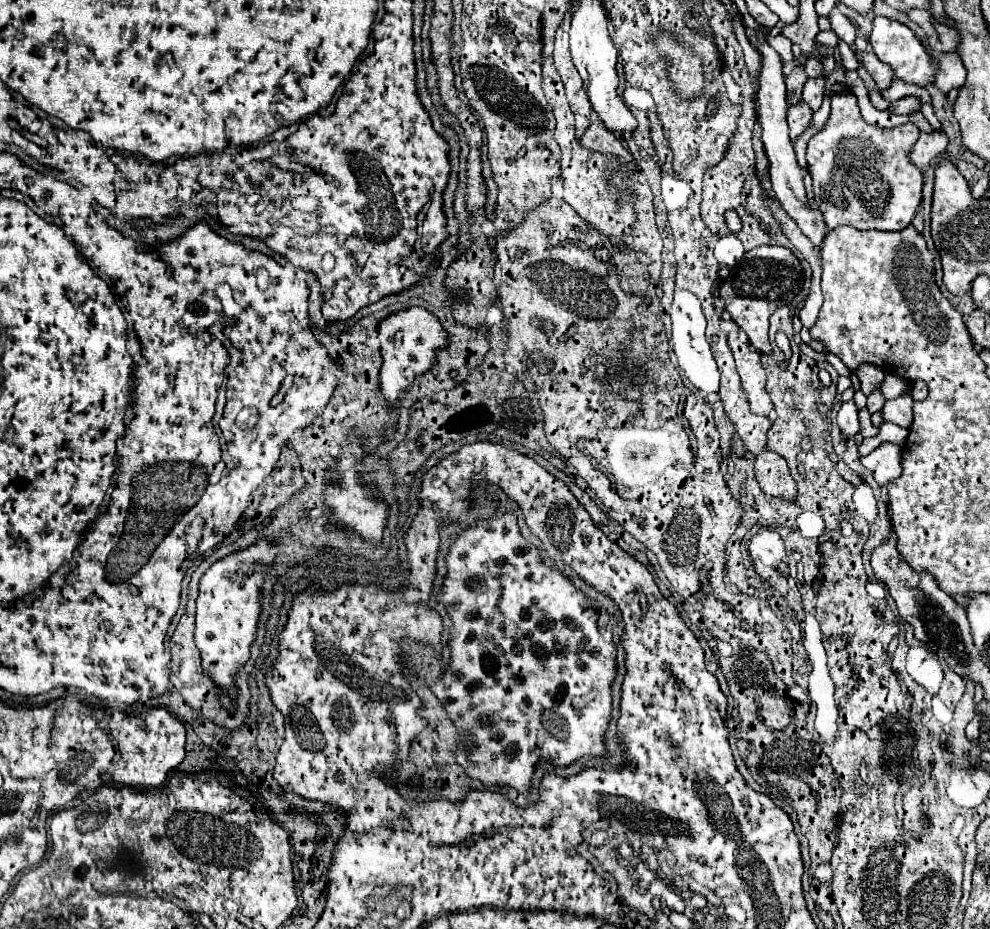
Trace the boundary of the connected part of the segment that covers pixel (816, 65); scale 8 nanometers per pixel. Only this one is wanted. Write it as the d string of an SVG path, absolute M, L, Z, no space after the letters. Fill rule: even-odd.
M808 56L808 60L806 60L806 64L804 64L804 69L809 78L817 78L822 77L822 64L816 60L816 58L812 58L812 56Z

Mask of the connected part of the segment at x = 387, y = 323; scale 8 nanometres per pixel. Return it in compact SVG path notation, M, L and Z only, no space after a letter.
M408 308L396 314L390 314L380 322L380 344L382 344L382 370L380 370L380 386L382 394L390 404L398 402L398 394L404 392L416 376L430 370L436 362L436 352L444 348L448 342L448 332L442 328L438 318L424 308Z

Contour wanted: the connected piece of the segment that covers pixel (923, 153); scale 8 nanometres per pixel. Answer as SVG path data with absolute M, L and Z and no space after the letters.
M932 130L932 132L922 132L918 142L914 144L914 150L910 154L910 160L922 170L926 172L930 160L938 154L942 154L948 146L948 138L946 134L938 132L938 130Z

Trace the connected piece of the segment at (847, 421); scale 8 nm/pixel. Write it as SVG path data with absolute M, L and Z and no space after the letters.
M854 400L844 402L838 410L838 426L842 430L842 434L846 438L852 438L854 434L858 434L860 426L858 426L858 406L854 404Z

